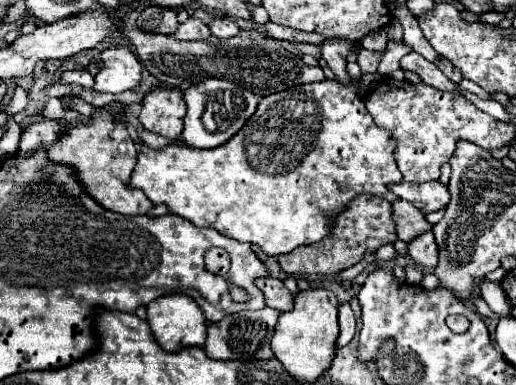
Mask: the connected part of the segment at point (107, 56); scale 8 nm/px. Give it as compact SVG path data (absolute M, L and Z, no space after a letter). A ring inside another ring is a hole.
M115 45L97 53L87 71L95 79L99 93L123 93L135 89L141 81L141 63L127 45Z

